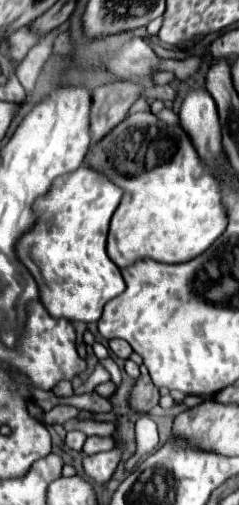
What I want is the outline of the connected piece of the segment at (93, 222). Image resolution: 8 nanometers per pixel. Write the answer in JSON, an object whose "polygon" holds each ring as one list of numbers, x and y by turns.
{"polygon":[[84,162,76,172,58,178,52,184,50,192,36,200,34,210,38,214,38,226,22,236,16,250,20,260,34,274,40,288,40,302,52,314,52,318,66,318,70,322,78,320,86,324,98,322,104,304,124,292,124,280,120,268,106,254,108,224,114,210,118,208,120,198,122,198,122,188,114,186,100,170,94,170,92,166,88,166,88,162]]}

